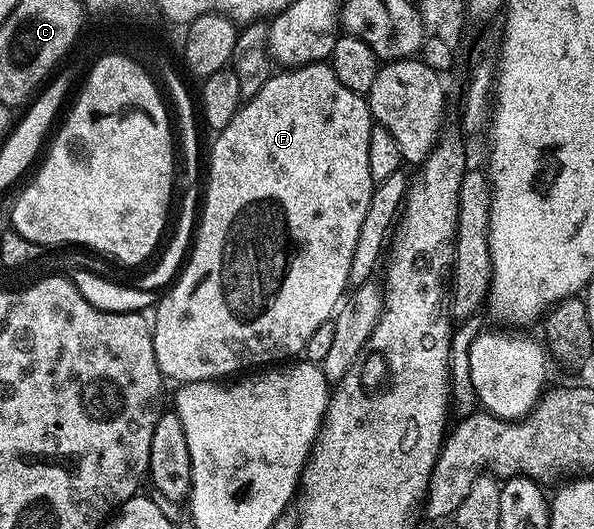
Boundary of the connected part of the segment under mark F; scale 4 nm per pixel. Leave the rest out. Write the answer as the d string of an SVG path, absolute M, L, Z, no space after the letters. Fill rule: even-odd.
M311 62L307 66L293 66L272 73L265 88L250 95L239 107L233 120L229 120L229 124L225 124L225 128L214 135L211 167L208 170L206 167L205 170L207 195L203 198L203 208L201 204L190 251L177 277L166 287L153 310L153 352L157 356L157 364L164 379L171 381L172 378L175 384L213 382L252 368L286 363L306 351L309 336L313 336L313 332L317 332L321 324L332 321L349 290L349 270L357 248L357 236L361 236L361 223L365 221L365 212L369 212L369 200L377 185L369 172L369 132L372 125L373 119L366 97L345 88L345 84L337 80L333 68L327 62Z

